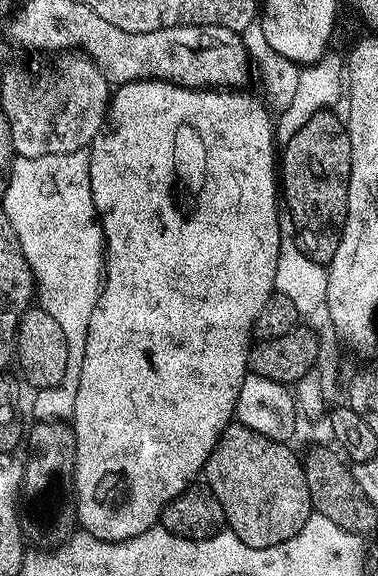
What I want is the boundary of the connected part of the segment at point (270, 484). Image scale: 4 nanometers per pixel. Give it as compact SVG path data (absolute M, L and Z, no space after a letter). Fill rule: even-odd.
M231 423L219 435L203 470L204 484L219 499L228 532L234 533L247 547L276 549L279 543L287 543L303 531L310 513L314 512L311 495L307 491L307 475L302 458L297 458L283 441L267 439L259 431L240 423Z

